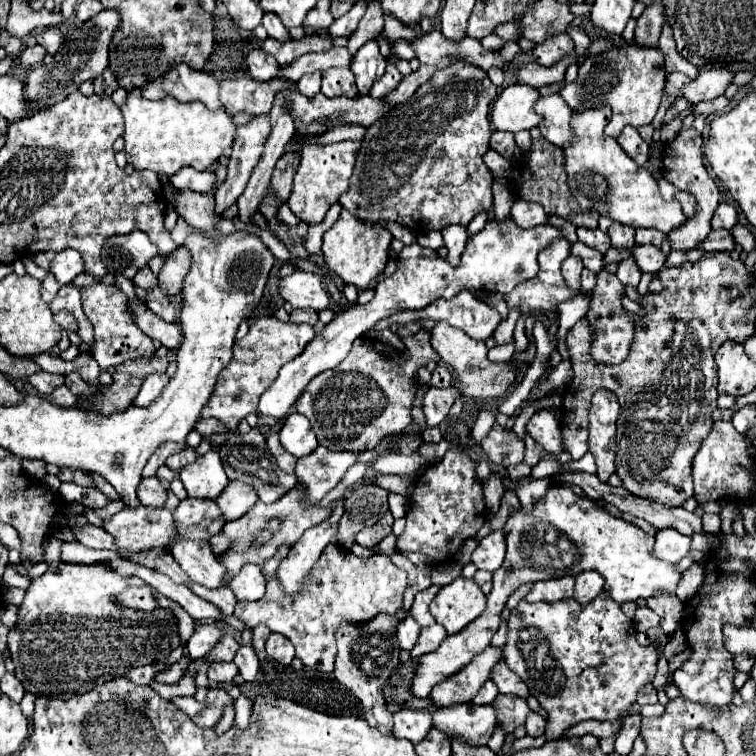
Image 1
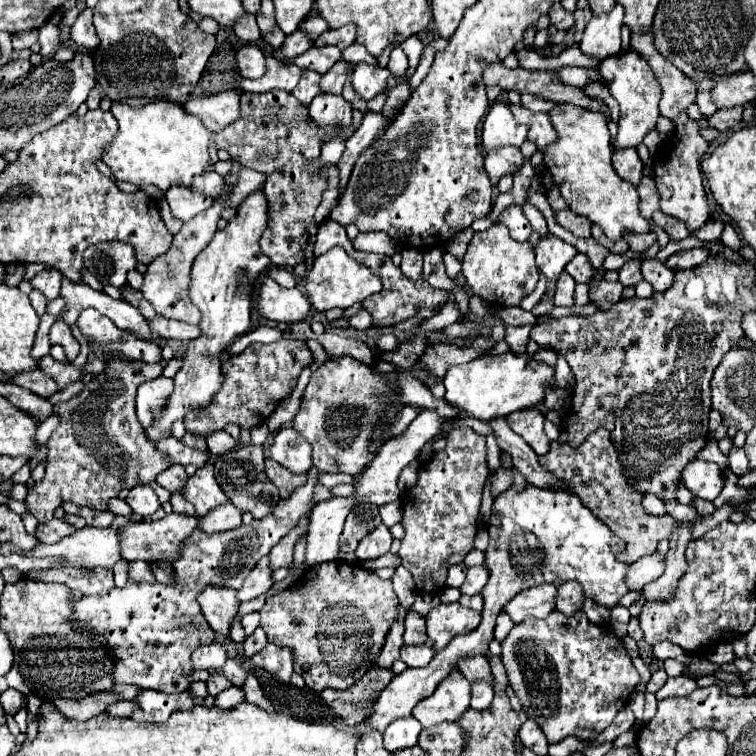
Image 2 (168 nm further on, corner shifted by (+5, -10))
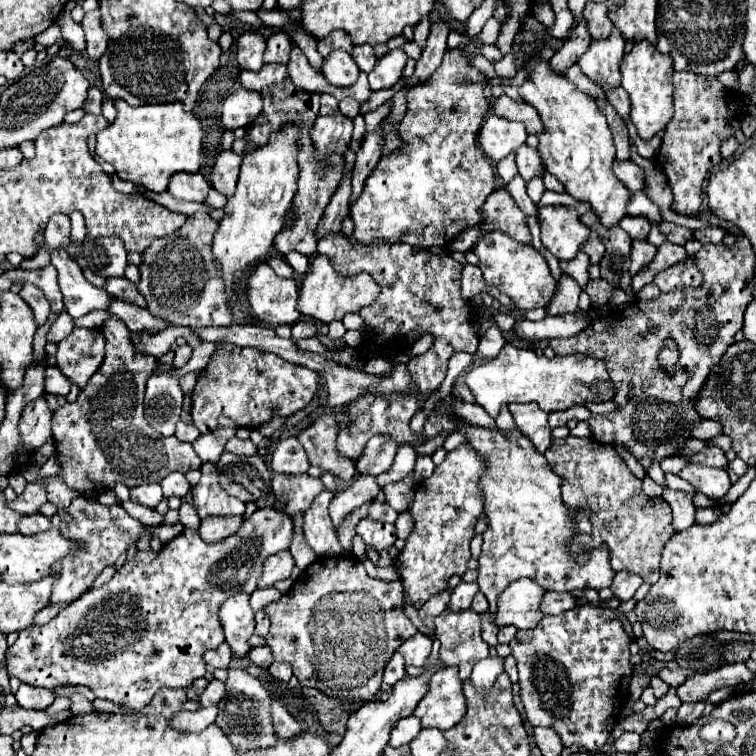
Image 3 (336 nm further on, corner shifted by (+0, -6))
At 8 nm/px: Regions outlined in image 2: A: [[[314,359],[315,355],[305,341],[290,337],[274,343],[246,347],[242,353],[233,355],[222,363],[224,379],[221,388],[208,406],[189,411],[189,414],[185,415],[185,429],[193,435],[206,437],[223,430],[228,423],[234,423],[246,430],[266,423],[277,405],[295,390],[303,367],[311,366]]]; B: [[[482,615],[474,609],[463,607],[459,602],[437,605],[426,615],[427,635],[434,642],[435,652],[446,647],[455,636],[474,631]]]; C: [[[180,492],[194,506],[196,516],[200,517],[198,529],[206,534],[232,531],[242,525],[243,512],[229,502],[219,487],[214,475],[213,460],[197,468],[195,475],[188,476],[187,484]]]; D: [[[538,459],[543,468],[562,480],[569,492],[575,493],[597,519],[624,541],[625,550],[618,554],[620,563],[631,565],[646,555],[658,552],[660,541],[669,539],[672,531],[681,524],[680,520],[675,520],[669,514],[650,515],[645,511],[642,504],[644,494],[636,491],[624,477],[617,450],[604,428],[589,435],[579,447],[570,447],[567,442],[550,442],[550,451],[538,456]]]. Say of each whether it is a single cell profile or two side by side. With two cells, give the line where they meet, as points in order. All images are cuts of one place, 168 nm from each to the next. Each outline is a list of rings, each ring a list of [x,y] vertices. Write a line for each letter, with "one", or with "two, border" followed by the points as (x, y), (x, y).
A: one
B: one
C: two, border (228, 502), (212, 508), (200, 518)
D: one

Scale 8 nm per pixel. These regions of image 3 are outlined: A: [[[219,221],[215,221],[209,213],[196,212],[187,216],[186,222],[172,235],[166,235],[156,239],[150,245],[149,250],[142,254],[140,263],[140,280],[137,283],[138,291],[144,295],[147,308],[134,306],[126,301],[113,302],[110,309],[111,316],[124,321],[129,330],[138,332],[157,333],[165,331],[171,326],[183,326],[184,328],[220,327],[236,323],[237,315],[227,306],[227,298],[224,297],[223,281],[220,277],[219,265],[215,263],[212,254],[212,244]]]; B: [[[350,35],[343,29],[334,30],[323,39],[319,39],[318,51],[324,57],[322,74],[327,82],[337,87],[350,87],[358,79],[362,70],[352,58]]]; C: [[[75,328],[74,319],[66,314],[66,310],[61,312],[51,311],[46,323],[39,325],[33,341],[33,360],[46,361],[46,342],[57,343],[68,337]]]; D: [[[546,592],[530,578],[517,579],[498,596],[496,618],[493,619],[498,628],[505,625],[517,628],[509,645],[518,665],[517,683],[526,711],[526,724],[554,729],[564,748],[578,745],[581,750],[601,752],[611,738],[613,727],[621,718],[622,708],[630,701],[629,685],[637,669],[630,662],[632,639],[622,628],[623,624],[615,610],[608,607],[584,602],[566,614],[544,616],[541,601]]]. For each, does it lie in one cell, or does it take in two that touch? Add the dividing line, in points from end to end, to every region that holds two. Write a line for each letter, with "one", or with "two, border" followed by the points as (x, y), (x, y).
A: two, border (147, 307), (150, 312), (166, 320), (171, 325)
B: two, border (350, 53), (341, 48), (334, 48), (324, 57)
C: two, border (59, 312), (45, 335), (47, 341)
D: two, border (544, 616), (531, 628), (520, 628), (517, 630)

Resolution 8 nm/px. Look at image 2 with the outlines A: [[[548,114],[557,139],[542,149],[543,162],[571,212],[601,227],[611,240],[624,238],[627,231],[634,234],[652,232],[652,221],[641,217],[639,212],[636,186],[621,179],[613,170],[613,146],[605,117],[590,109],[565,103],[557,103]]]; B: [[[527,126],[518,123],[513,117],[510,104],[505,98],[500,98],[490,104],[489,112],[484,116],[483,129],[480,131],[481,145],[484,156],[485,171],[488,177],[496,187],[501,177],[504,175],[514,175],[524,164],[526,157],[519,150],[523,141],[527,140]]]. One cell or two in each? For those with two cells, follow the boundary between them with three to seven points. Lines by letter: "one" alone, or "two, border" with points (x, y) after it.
A: one
B: two, border (518, 148), (506, 145), (491, 149), (485, 153)

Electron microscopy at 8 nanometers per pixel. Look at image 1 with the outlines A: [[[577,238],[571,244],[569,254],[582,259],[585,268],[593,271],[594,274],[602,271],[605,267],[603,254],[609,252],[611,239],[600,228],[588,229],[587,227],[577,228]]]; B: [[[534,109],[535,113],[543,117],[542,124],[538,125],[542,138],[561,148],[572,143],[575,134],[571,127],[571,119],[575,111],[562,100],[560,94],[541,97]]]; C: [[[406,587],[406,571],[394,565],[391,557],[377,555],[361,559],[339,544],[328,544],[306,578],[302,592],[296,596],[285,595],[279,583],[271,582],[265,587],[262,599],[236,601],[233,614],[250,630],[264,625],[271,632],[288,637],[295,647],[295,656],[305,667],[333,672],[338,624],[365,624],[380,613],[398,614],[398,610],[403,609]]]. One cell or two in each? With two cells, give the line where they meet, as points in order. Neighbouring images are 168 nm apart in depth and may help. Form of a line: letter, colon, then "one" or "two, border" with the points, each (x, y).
A: two, border (578, 241), (580, 240), (602, 254)
B: one
C: one

